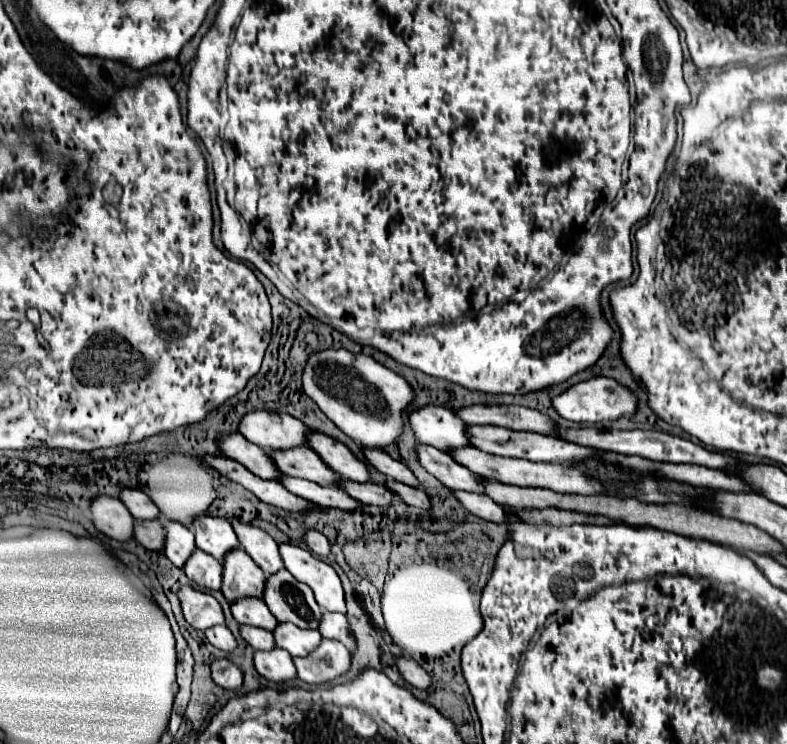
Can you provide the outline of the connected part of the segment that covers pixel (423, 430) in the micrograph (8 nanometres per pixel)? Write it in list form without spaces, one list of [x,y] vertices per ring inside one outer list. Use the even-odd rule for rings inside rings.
[[[423,406],[409,412],[409,426],[419,444],[429,444],[439,450],[449,450],[457,446],[467,446],[463,434],[465,424],[443,406]]]

